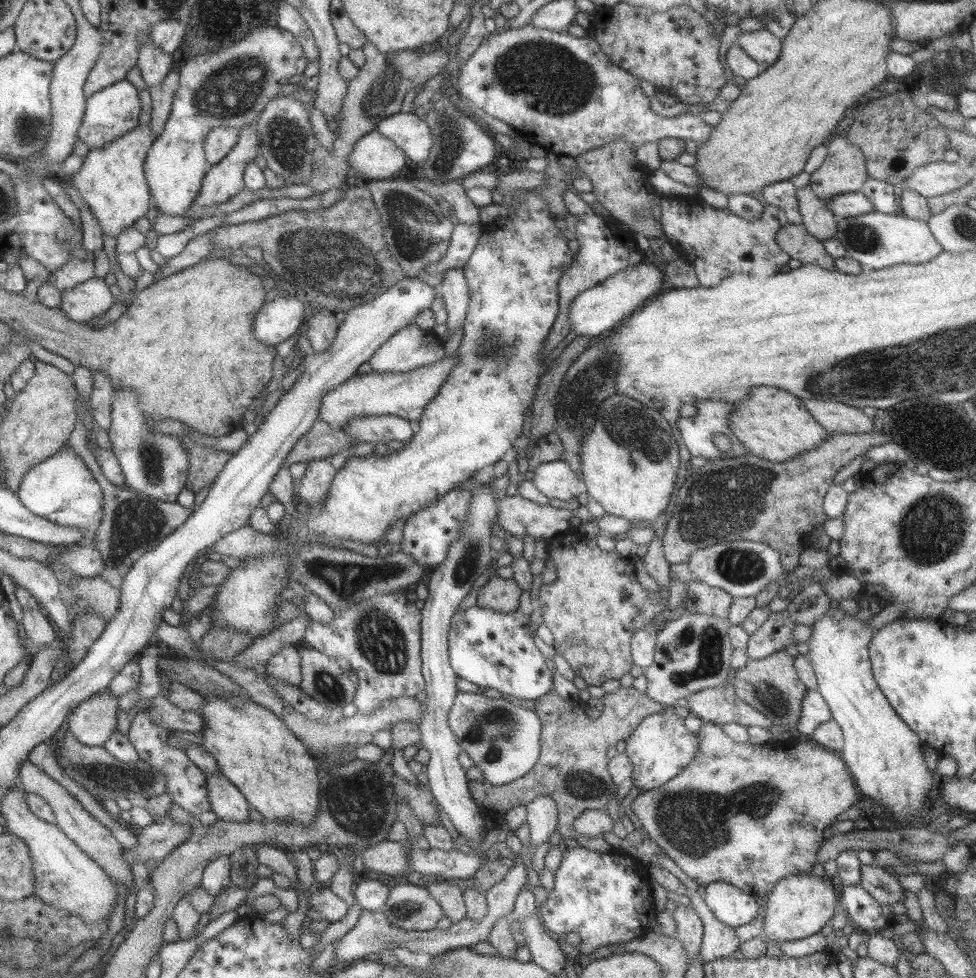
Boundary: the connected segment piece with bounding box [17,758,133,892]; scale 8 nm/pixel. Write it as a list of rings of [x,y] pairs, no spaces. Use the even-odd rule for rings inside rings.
[[[25,759],[19,765],[19,773],[17,773],[18,786],[25,792],[39,796],[51,808],[52,814],[56,819],[56,827],[58,827],[64,836],[67,836],[83,853],[93,860],[114,883],[121,883],[130,892],[133,884],[133,876],[131,875],[130,866],[125,863],[122,856],[122,846],[110,834],[107,828],[101,826],[89,812],[86,812],[82,805],[75,799],[61,784],[52,780],[37,765],[31,763],[29,759]]]

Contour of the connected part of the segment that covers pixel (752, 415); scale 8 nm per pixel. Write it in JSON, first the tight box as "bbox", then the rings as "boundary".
{"bbox":[727,387,827,462],"boundary":[[[751,387],[727,417],[729,431],[746,452],[763,460],[783,462],[816,448],[827,436],[803,408],[801,399],[775,387]]]}

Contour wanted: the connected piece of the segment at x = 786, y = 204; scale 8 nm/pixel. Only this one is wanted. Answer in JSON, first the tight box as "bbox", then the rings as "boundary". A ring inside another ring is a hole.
{"bbox":[760,179,801,224],"boundary":[[[790,179],[767,184],[767,186],[761,188],[760,193],[765,204],[780,208],[785,213],[788,223],[799,224],[801,222],[801,215],[799,215],[799,209],[797,209],[795,188]]]}

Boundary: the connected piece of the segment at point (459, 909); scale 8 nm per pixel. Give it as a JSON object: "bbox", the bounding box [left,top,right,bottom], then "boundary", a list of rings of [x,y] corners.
{"bbox":[425,879,466,923],"boundary":[[[425,879],[425,888],[439,904],[442,914],[452,923],[462,920],[466,916],[463,902],[463,891],[459,883],[445,880]]]}

